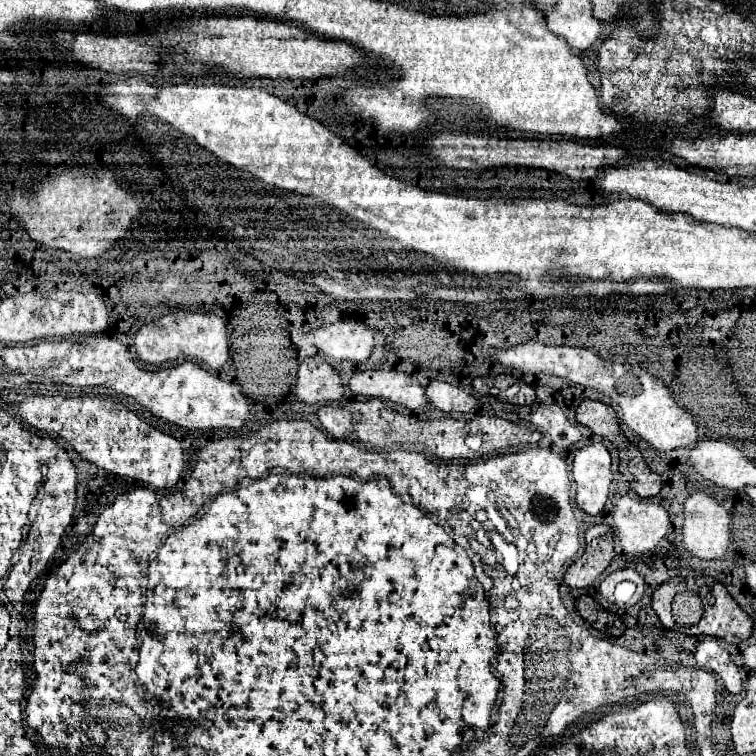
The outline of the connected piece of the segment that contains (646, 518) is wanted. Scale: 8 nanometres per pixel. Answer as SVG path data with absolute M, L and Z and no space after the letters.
M621 498L613 512L619 546L629 554L653 550L669 530L667 510L653 502Z

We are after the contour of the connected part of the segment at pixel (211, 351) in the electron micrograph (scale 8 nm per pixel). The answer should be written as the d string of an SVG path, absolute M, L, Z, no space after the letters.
M173 312L153 320L153 326L143 326L135 334L135 354L145 364L163 364L171 360L197 360L199 364L221 370L229 360L227 324L217 314L205 312Z

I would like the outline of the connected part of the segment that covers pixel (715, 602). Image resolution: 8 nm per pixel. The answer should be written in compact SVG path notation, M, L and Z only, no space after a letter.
M709 584L709 616L703 616L687 634L709 634L725 642L739 644L747 640L753 630L753 620L735 604L723 584Z

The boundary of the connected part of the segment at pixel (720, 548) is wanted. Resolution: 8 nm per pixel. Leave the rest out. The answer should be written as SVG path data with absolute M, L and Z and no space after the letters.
M695 492L685 500L685 512L683 512L683 544L687 552L701 560L713 560L721 558L729 550L731 540L731 520L727 510L709 494Z

